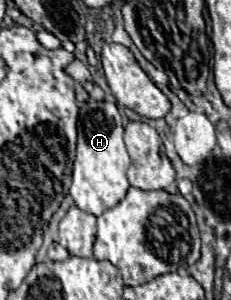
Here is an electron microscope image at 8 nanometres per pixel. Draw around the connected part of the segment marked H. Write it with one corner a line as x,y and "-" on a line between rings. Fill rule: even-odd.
91,99
79,109
77,133
77,157
73,164
73,183
69,195
81,211
93,213
97,217
103,211
113,209
129,189
129,153
123,143
123,117
119,115
115,103

